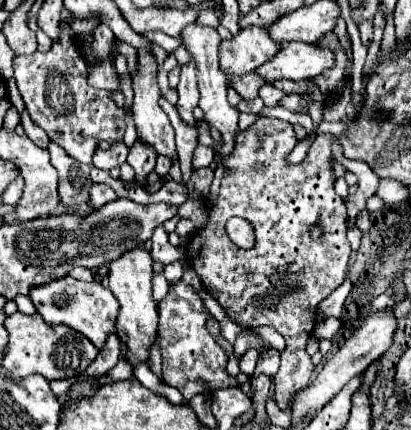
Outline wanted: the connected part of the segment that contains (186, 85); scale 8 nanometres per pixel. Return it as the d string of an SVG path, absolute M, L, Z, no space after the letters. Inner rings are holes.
M191 61L189 65L181 67L181 81L177 85L177 93L179 93L179 101L177 101L177 113L181 117L181 121L185 121L185 125L195 127L195 117L193 117L193 109L199 103L199 91L197 91L197 67L195 61Z

